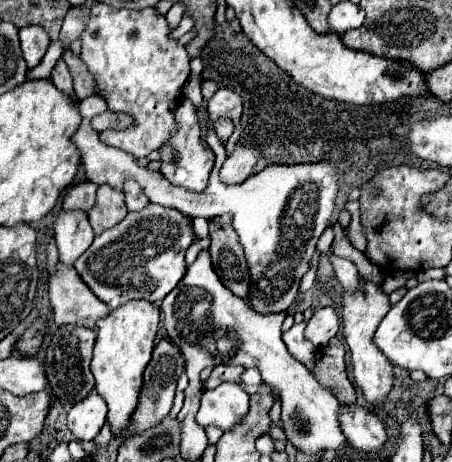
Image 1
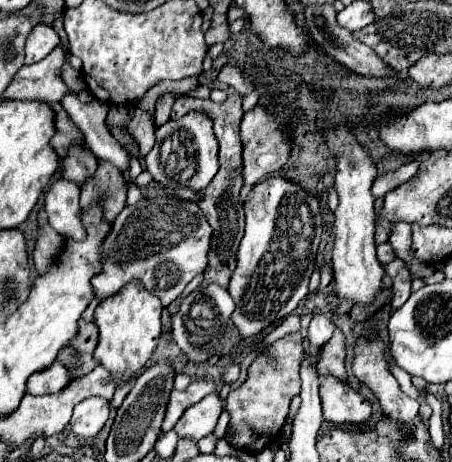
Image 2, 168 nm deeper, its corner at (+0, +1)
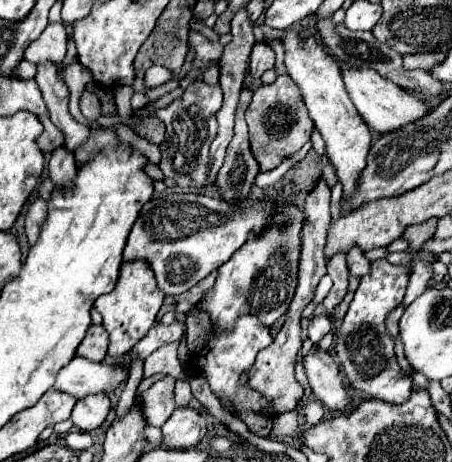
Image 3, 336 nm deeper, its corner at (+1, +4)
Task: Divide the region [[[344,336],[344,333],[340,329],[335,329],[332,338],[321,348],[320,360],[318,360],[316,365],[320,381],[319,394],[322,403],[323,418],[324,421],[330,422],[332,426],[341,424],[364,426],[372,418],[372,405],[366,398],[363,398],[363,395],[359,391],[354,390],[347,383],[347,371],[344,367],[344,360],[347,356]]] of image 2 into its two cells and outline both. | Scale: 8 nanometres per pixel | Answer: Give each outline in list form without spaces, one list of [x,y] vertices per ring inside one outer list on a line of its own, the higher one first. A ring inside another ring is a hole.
[[[335,329],[334,335],[321,348],[320,360],[316,365],[319,376],[332,376],[347,382],[347,371],[344,360],[347,356],[344,333]]]
[[[319,376],[319,381],[324,421],[330,422],[332,426],[364,426],[370,422],[372,405],[359,391],[332,376]]]

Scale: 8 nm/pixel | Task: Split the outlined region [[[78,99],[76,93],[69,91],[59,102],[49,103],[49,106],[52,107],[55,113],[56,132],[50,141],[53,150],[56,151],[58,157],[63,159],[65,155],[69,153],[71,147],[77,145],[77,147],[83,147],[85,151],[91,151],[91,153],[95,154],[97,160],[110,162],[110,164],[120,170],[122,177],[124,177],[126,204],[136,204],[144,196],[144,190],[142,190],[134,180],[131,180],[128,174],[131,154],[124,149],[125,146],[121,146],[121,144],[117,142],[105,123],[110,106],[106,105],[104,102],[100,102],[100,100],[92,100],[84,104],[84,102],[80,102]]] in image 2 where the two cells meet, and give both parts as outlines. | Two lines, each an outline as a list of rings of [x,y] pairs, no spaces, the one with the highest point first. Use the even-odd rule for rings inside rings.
[[[69,91],[59,100],[59,104],[62,105],[66,114],[68,114],[68,117],[70,117],[70,120],[72,120],[72,123],[78,126],[85,138],[85,146],[87,146],[91,153],[95,154],[95,158],[97,158],[97,160],[110,162],[110,164],[120,170],[122,177],[124,177],[125,180],[126,204],[136,204],[144,196],[144,190],[142,190],[142,188],[140,188],[140,186],[134,182],[134,180],[131,180],[128,174],[131,154],[124,149],[125,146],[121,146],[121,144],[117,142],[116,138],[112,136],[109,127],[105,123],[110,106],[106,105],[104,102],[100,102],[100,100],[92,100],[91,102],[84,104],[84,102],[80,102],[78,99],[79,98],[76,93]]]
[[[59,102],[49,103],[55,113],[56,132],[51,139],[50,144],[53,150],[56,151],[58,157],[65,158],[72,146],[83,147],[85,151],[87,148],[85,138],[76,124],[72,123],[68,114]]]

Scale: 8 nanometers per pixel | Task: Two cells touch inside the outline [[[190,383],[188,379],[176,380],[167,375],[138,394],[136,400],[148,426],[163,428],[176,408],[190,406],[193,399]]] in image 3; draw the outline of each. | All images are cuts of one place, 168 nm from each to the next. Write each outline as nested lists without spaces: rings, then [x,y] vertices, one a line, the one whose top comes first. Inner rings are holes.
[[[167,375],[138,394],[136,400],[148,426],[163,428],[175,411],[174,385],[176,379]]]
[[[188,379],[176,380],[174,385],[174,399],[176,408],[184,408],[190,406],[190,401],[193,399],[191,381]]]

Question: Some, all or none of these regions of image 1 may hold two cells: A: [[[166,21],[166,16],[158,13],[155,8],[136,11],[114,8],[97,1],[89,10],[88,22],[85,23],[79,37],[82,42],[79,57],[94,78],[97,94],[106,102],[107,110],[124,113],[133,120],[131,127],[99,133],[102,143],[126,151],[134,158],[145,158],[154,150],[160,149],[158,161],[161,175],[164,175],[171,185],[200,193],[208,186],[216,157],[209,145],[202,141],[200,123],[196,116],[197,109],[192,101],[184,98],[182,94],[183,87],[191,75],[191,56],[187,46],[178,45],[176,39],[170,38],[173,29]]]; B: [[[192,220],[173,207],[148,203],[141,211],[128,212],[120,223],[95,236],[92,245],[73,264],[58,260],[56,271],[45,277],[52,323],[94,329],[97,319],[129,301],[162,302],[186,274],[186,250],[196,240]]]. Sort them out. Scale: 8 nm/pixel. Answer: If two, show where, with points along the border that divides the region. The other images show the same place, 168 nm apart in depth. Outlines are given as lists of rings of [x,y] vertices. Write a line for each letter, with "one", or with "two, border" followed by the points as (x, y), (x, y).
A: two, border (182, 96), (176, 103), (173, 114), (175, 130), (159, 148)
B: two, border (73, 263), (75, 271), (82, 280), (110, 310)

